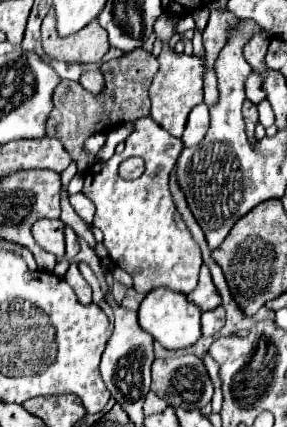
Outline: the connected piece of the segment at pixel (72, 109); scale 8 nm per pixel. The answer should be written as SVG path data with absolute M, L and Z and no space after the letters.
M138 47L118 59L104 63L100 71L106 75L106 87L98 95L88 93L80 83L60 81L58 87L54 89L54 109L46 123L48 125L46 135L62 141L64 149L78 163L78 171L86 171L94 163L92 155L82 155L82 143L86 137L94 133L106 133L118 123L132 123L138 117L150 113L148 89L158 67L156 67L156 57L152 57L148 51Z

